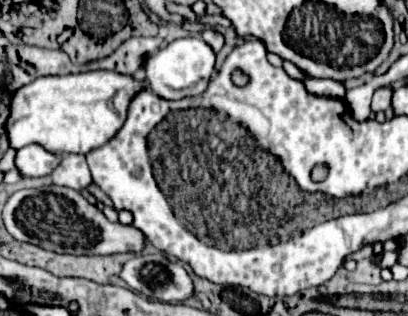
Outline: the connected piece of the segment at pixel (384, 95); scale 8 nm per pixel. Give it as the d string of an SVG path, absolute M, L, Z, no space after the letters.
M378 88L372 96L372 112L378 114L378 112L386 112L388 106L390 106L390 98L392 98L392 88Z

